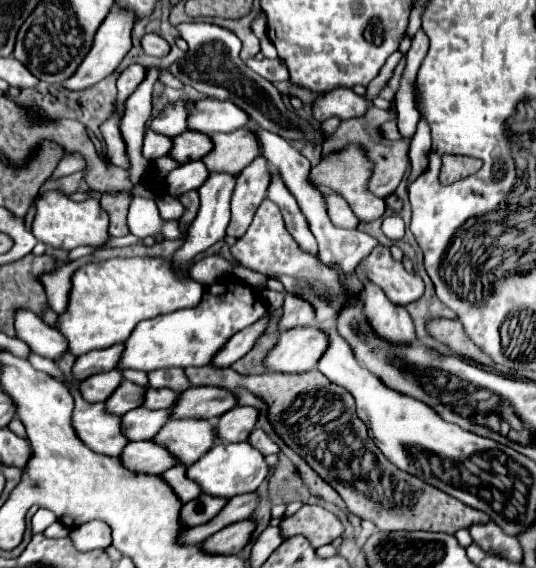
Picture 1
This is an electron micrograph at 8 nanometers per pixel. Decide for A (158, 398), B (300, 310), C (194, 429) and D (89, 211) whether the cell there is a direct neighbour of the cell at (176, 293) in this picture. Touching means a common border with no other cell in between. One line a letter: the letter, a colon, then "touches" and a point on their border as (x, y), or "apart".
A: apart
B: apart
C: apart
D: apart

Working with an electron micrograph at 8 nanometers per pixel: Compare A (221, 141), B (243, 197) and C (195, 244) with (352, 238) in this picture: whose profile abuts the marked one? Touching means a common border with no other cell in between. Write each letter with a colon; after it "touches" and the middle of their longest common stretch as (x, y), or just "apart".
A: touches (258, 139)
B: touches (268, 162)
C: apart

